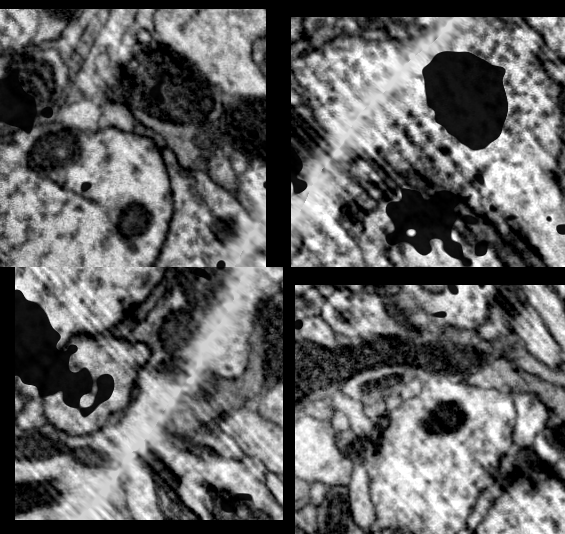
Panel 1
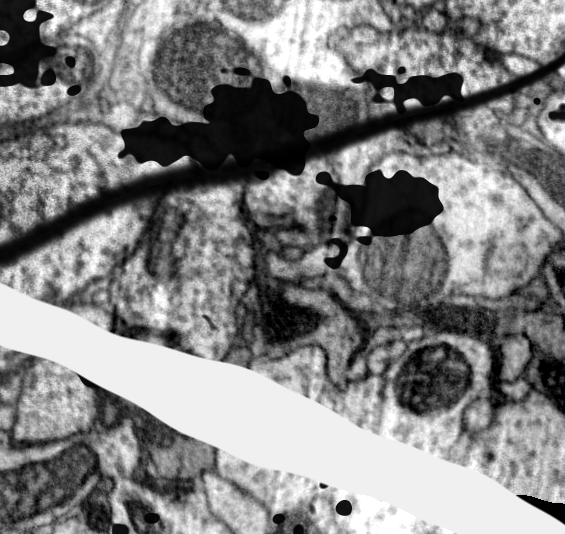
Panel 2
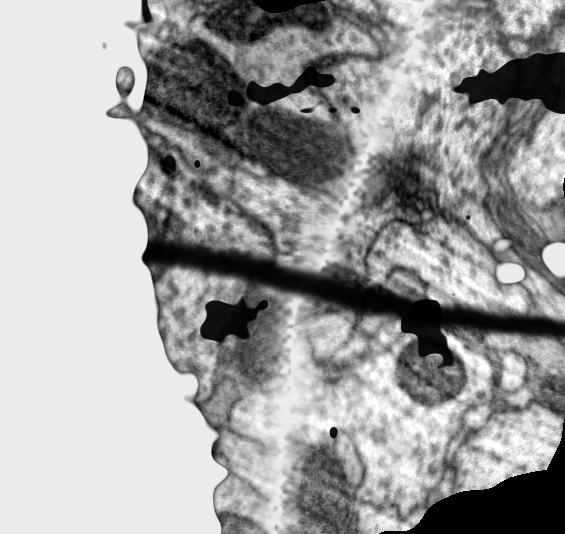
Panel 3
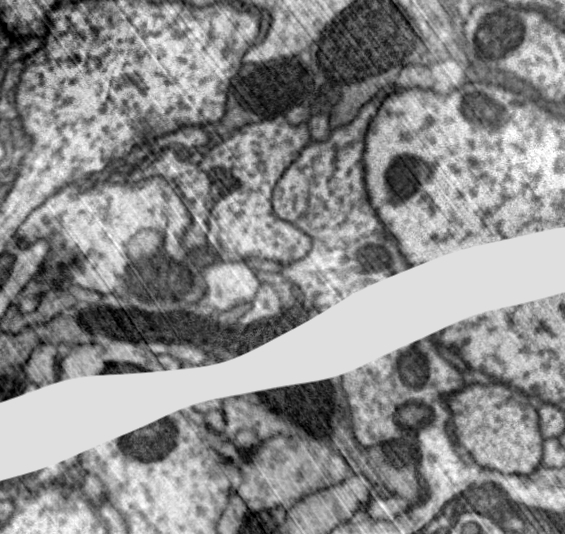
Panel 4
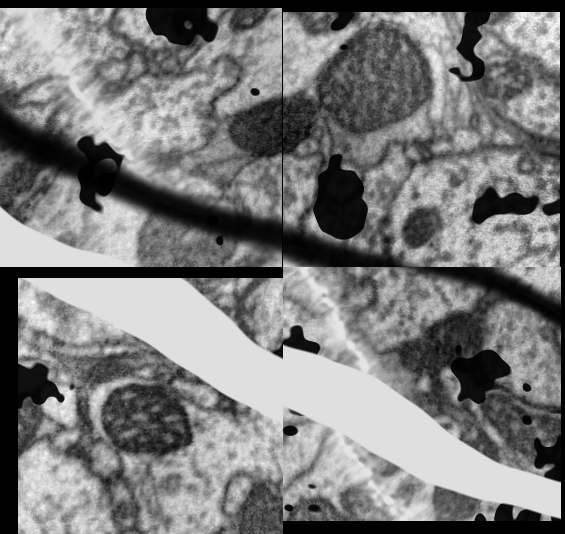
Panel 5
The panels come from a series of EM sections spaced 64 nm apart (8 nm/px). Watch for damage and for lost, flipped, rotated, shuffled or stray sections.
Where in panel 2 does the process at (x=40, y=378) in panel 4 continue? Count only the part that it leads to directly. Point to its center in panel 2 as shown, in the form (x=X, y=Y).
(x=515, y=351)

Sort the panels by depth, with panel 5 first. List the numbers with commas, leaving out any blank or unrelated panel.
5, 2, 3, 4, 1

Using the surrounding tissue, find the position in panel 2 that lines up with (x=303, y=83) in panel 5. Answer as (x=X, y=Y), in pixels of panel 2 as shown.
(x=285, y=68)

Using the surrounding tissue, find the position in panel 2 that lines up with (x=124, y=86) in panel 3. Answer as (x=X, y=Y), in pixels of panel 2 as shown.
(x=138, y=65)

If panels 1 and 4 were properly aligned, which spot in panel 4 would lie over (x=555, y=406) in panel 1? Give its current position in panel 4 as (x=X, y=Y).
(x=16, y=359)

